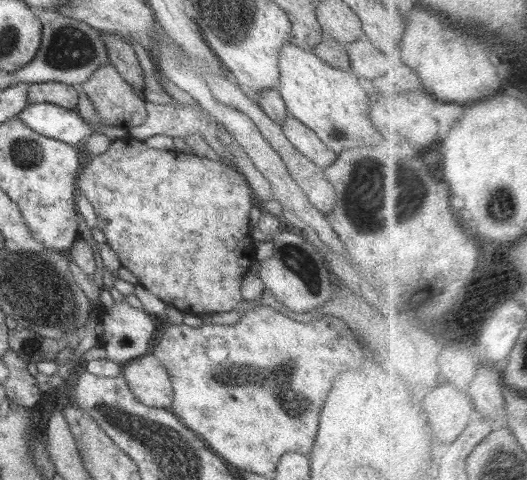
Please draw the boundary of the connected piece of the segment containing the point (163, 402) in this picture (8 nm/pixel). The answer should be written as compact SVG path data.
M149 354L125 363L121 367L121 377L127 382L134 398L137 398L137 401L140 401L143 405L150 408L171 410L172 400L174 400L172 381L170 381L169 374L156 357Z

